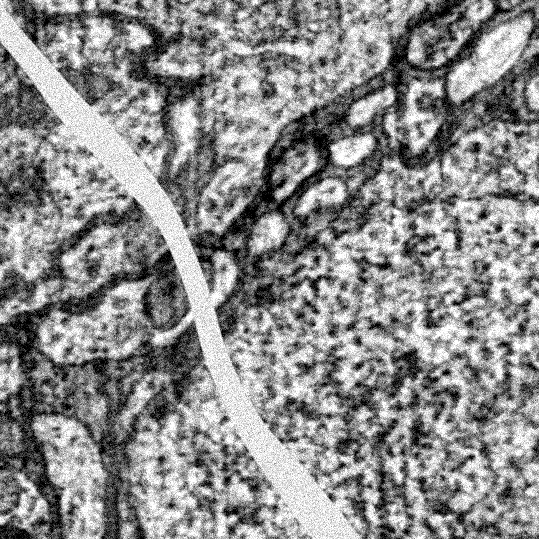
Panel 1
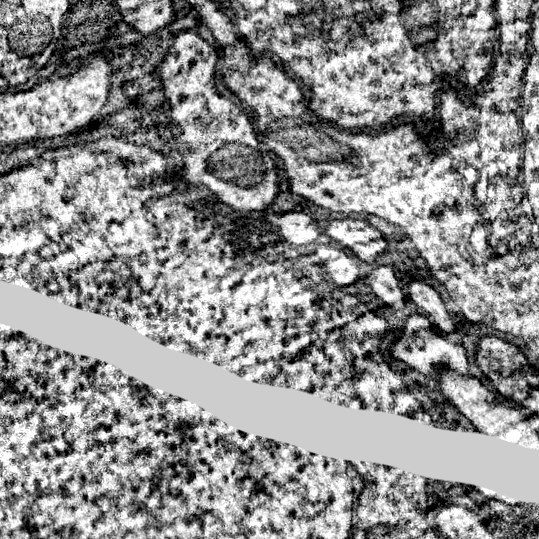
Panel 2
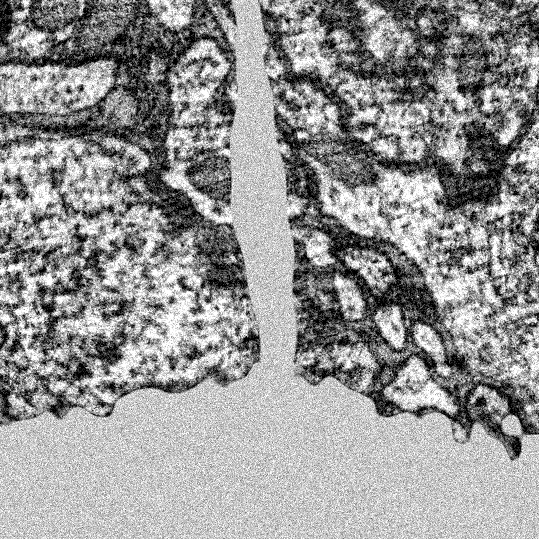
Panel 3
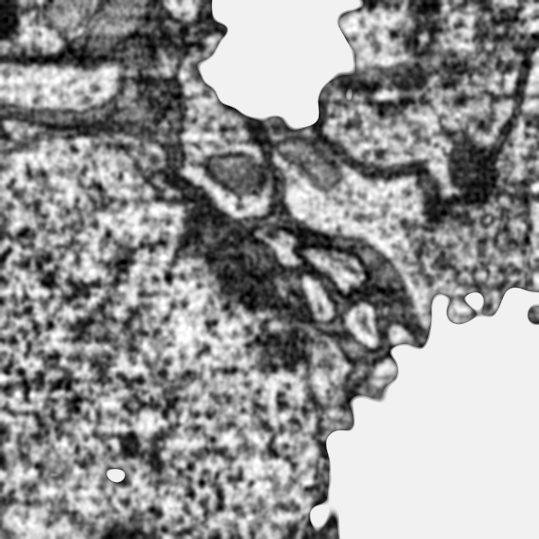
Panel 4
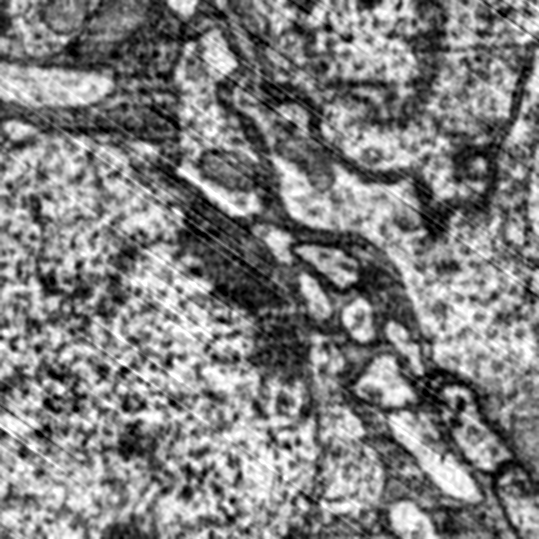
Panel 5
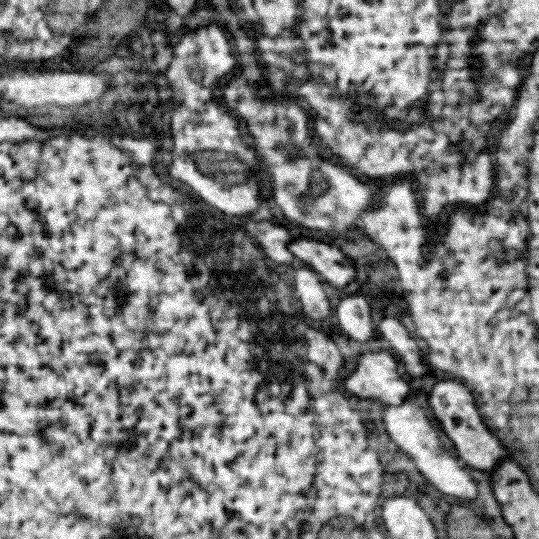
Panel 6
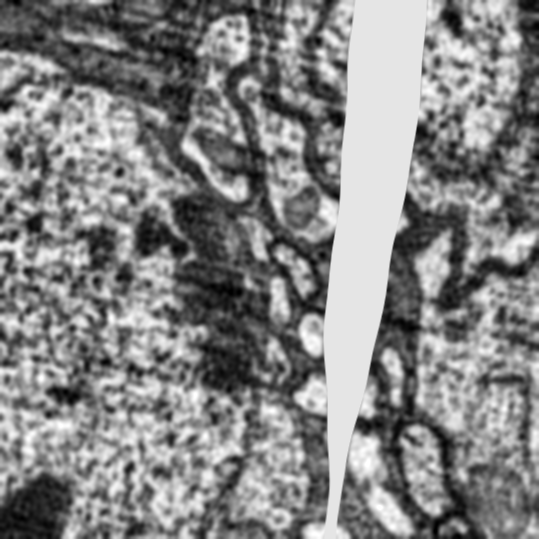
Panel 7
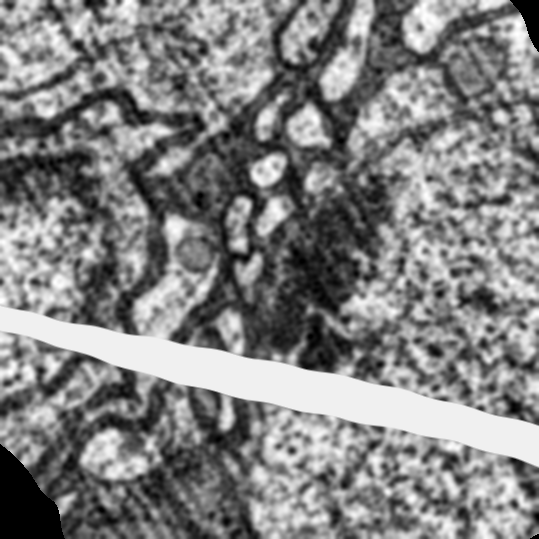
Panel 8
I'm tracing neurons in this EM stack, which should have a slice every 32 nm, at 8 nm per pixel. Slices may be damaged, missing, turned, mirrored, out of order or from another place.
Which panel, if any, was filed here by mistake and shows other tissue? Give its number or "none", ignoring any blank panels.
none

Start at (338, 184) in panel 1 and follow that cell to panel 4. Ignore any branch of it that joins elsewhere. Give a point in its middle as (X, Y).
(323, 309)

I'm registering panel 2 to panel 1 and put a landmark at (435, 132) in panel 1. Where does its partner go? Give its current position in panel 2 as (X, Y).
(421, 372)

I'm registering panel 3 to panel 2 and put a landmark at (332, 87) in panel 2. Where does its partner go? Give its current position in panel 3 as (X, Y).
(375, 112)

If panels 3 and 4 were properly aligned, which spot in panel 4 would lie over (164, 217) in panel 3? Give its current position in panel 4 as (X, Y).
(188, 214)

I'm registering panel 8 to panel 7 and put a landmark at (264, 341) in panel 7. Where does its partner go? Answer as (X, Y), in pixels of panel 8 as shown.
(312, 199)

